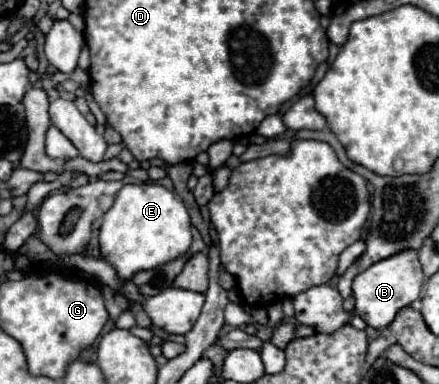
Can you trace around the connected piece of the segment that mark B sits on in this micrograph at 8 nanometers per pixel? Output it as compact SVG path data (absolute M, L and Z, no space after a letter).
M407 249L399 255L383 259L353 279L353 297L355 297L355 315L359 315L369 327L385 329L393 319L395 313L407 305L411 305L423 285L423 271L417 259L417 253Z

